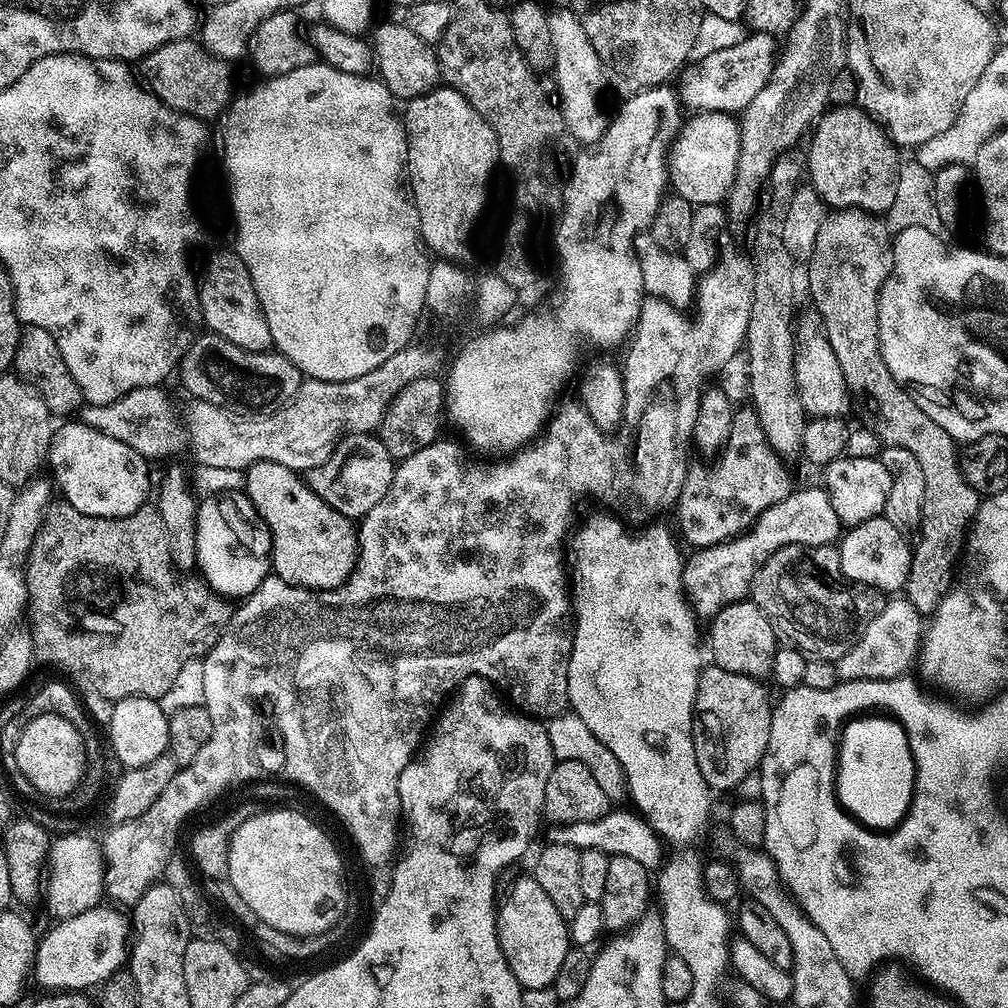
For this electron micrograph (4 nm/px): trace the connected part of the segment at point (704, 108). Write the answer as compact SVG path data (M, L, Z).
M752 32L747 38L740 40L734 46L726 46L726 50L714 50L714 54L699 57L696 64L689 63L679 73L680 88L678 100L688 110L702 112L727 112L738 114L762 90L762 86L772 73L774 57L778 52L771 35L766 32Z

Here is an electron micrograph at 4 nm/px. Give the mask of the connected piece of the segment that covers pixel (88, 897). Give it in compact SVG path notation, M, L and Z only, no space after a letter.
M72 832L69 836L60 836L51 841L46 857L46 900L48 908L56 915L57 921L82 914L101 903L105 895L104 871L106 863L104 850L99 839L92 836L79 836Z

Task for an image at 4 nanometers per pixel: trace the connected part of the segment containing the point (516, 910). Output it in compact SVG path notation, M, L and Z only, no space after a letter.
M531 874L520 876L512 884L504 905L496 913L496 933L500 950L508 960L512 978L521 988L547 988L555 982L562 960L570 947L569 921L558 914L554 902L543 892Z

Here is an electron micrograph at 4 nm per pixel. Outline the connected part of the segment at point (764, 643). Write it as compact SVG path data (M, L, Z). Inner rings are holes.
M745 598L726 605L717 616L711 617L710 624L712 629L708 632L708 644L716 659L713 660L715 667L743 676L771 677L772 663L775 662L778 647L778 633L769 616L753 600Z

